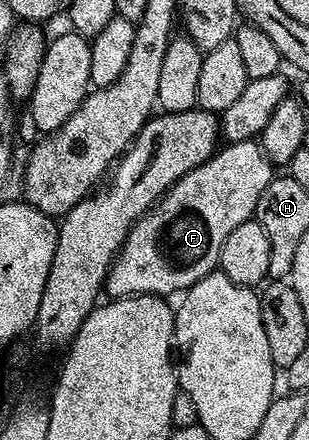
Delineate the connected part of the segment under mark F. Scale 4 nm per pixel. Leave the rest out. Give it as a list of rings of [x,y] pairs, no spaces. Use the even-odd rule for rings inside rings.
[[[257,140],[223,144],[213,157],[183,175],[164,196],[154,202],[154,206],[139,221],[134,223],[126,242],[110,266],[110,272],[106,274],[105,296],[113,299],[134,297],[138,293],[178,295],[191,289],[197,281],[219,268],[224,239],[228,239],[228,235],[232,235],[232,231],[240,227],[240,223],[253,218],[260,194],[275,176],[275,166],[266,158],[266,153]]]

